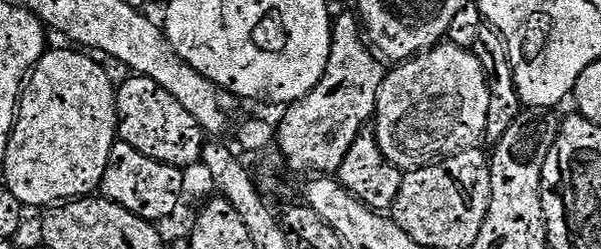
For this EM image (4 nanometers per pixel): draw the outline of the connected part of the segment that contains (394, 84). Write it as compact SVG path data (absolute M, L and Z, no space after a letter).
M443 41L436 47L421 51L413 59L391 66L380 85L372 128L380 151L394 167L403 173L415 171L418 167L428 167L475 146L486 134L488 121L488 81L486 71L473 50L466 50L456 44Z

